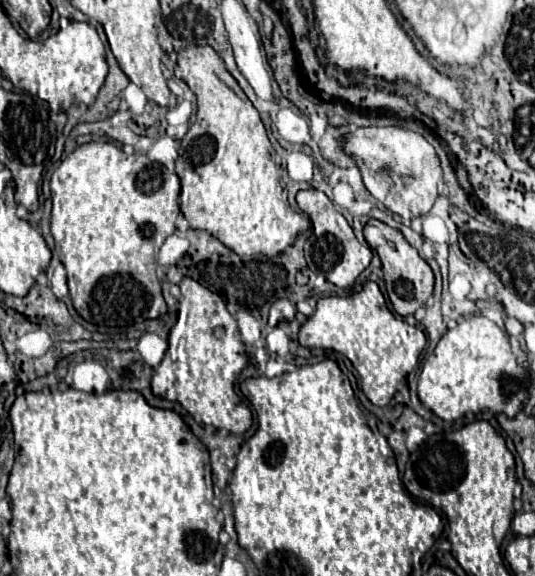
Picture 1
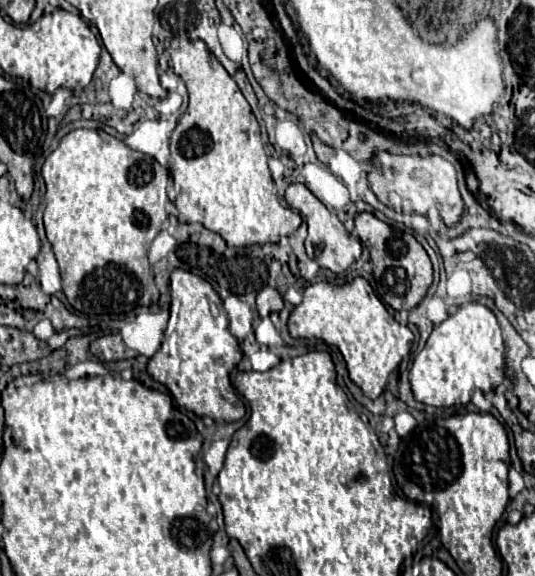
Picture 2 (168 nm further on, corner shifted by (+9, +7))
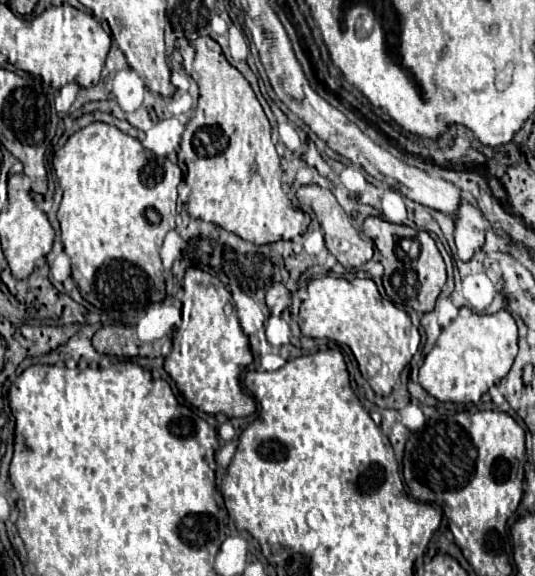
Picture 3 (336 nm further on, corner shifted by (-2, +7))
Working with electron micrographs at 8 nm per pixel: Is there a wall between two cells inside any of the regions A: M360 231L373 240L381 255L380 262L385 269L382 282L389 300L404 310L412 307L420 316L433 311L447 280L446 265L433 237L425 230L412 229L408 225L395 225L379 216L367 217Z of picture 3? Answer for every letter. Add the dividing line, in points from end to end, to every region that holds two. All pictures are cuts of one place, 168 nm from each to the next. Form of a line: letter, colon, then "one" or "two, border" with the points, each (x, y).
A: one

